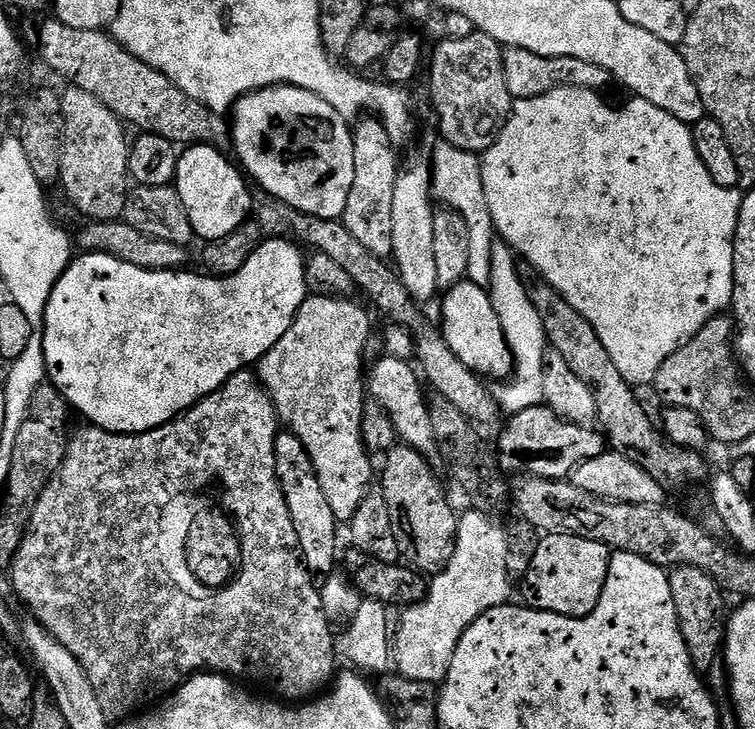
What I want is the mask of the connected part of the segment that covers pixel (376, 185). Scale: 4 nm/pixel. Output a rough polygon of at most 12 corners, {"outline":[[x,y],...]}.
{"outline":[[383,124],[352,128],[354,182],[344,225],[391,257],[401,165]]}

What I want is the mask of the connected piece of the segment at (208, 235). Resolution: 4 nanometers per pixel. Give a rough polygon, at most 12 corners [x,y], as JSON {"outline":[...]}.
{"outline":[[185,147],[176,193],[204,242],[252,212],[245,173],[219,148]]}

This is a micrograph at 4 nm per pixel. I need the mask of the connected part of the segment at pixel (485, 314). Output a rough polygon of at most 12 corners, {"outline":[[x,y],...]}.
{"outline":[[465,278],[443,296],[450,350],[507,381],[512,351],[489,289]]}

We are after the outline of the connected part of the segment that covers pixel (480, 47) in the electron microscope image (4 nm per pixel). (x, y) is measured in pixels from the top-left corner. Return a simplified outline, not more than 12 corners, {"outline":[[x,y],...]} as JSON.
{"outline":[[444,38],[430,100],[441,141],[482,154],[511,116],[503,45]]}

